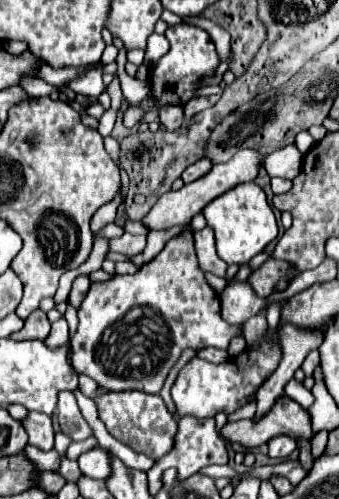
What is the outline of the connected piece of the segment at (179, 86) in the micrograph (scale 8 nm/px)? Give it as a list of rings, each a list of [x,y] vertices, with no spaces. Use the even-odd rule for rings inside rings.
[[[176,24],[176,26],[168,26],[166,38],[170,42],[170,50],[150,70],[148,96],[138,106],[128,104],[128,110],[124,112],[124,126],[126,128],[138,126],[146,112],[160,110],[160,108],[170,106],[170,104],[172,106],[184,106],[188,100],[192,100],[196,96],[196,90],[204,86],[204,80],[212,78],[216,74],[220,58],[218,58],[218,52],[216,52],[212,38],[204,30],[188,26],[188,24]]]

